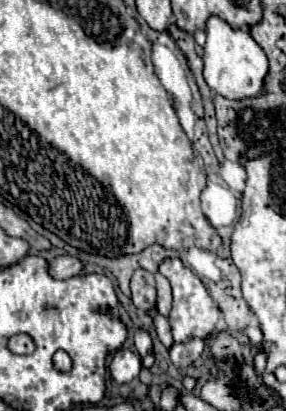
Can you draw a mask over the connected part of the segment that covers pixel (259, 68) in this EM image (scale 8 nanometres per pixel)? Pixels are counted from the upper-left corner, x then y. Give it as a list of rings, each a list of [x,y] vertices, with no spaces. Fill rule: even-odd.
[[[210,17],[204,45],[204,79],[218,95],[238,101],[264,95],[268,75],[268,57],[252,39],[248,29],[230,29],[222,19]]]

